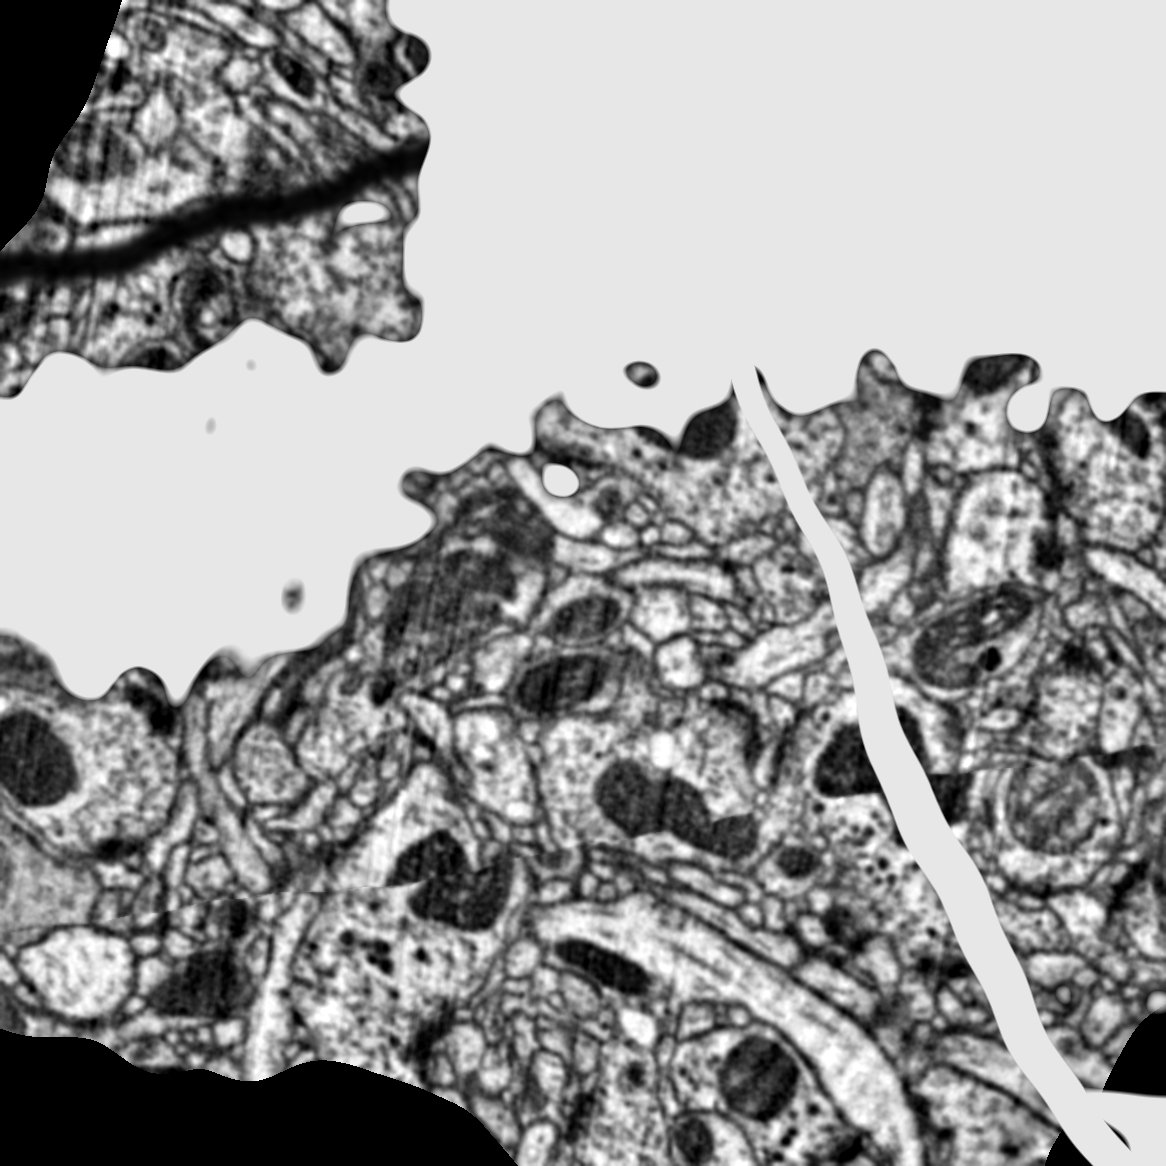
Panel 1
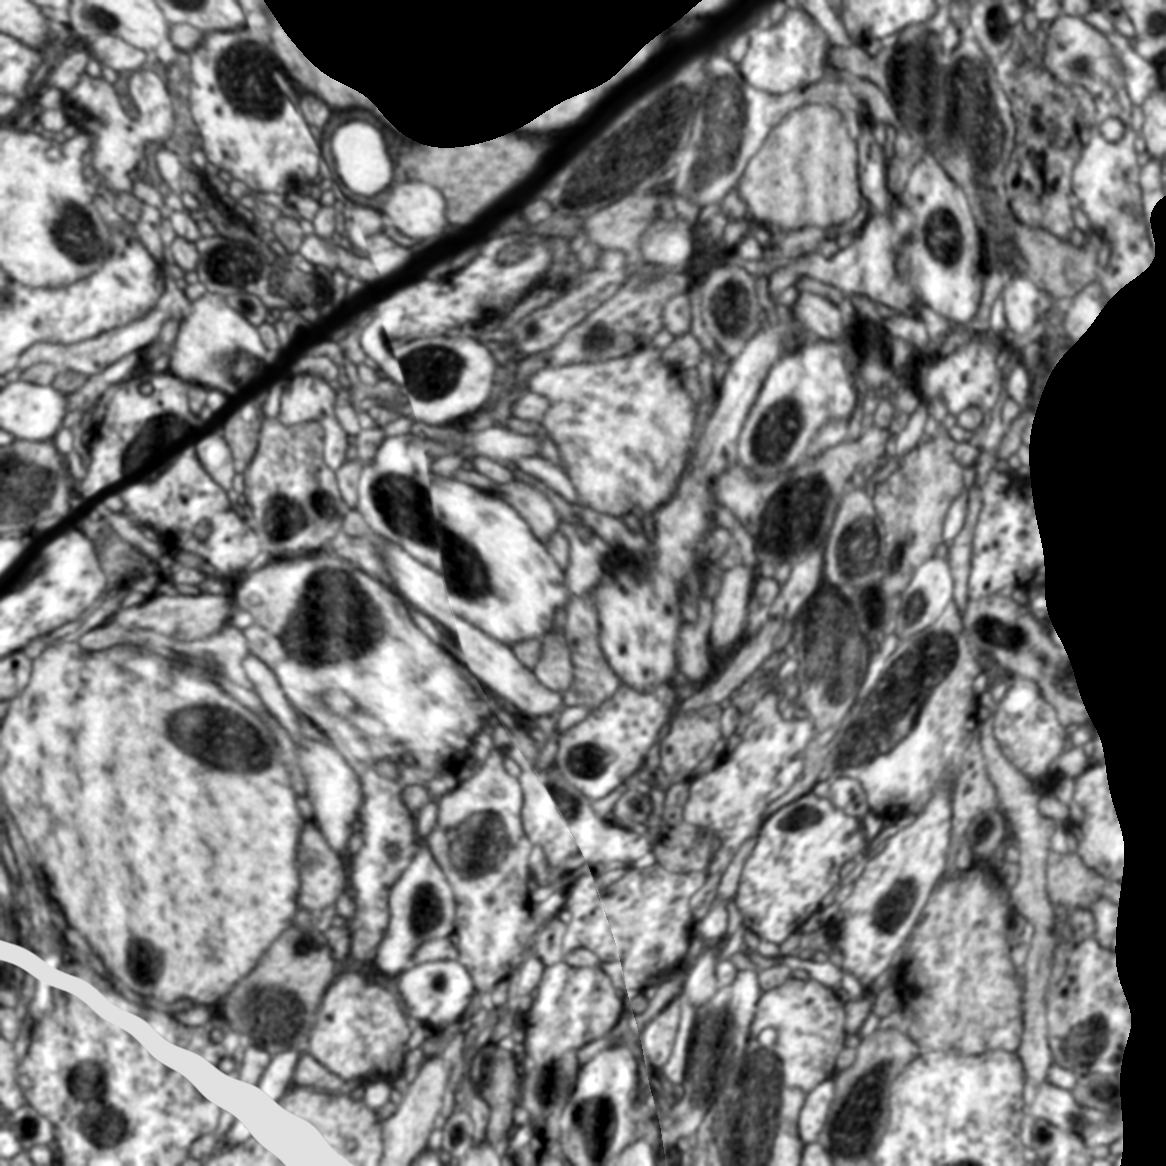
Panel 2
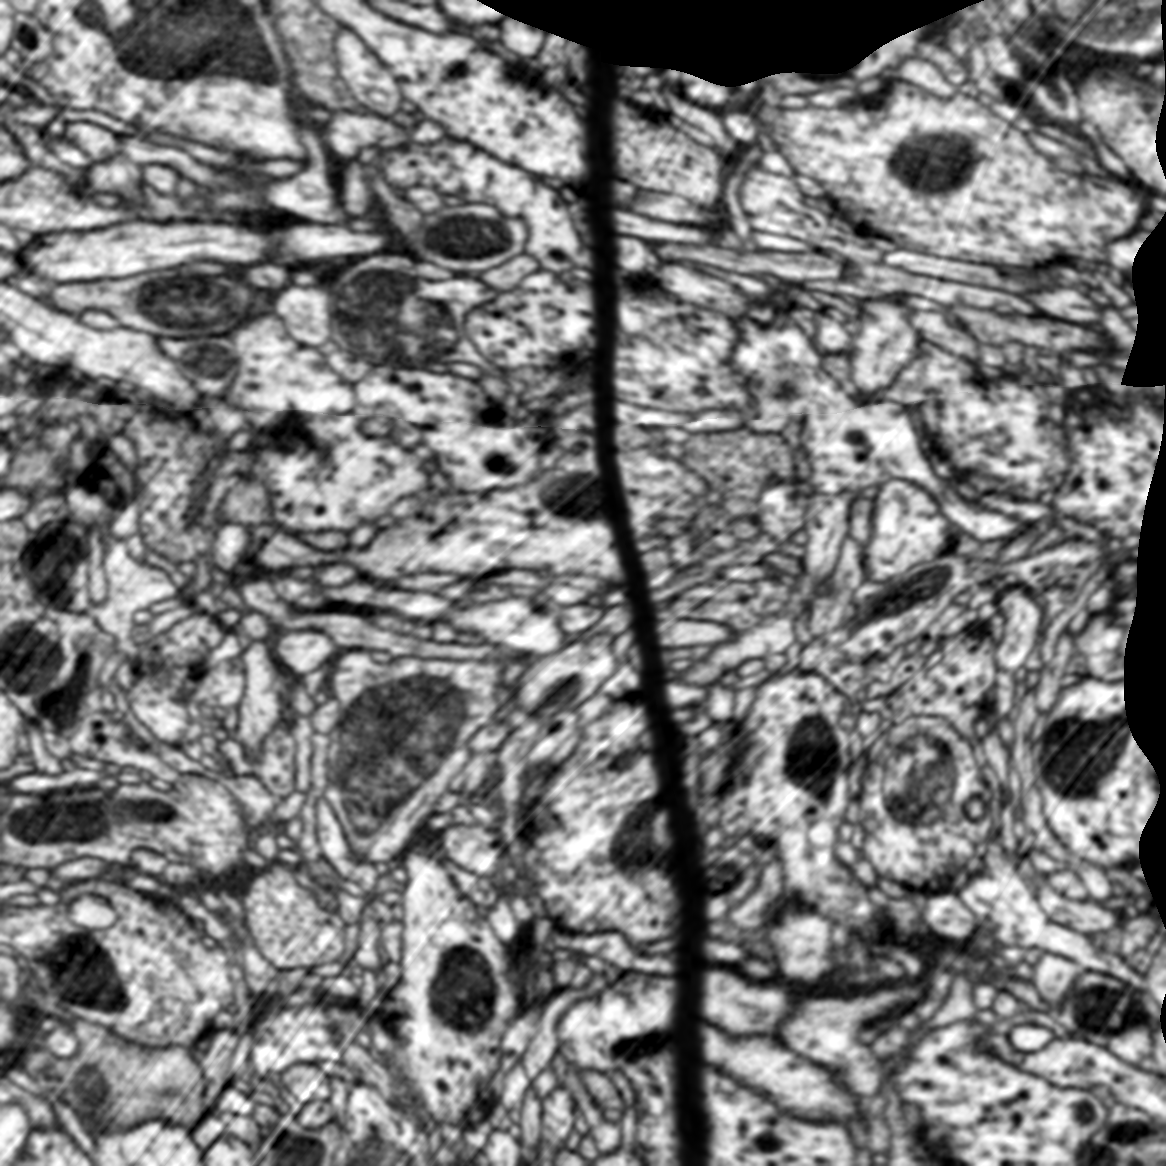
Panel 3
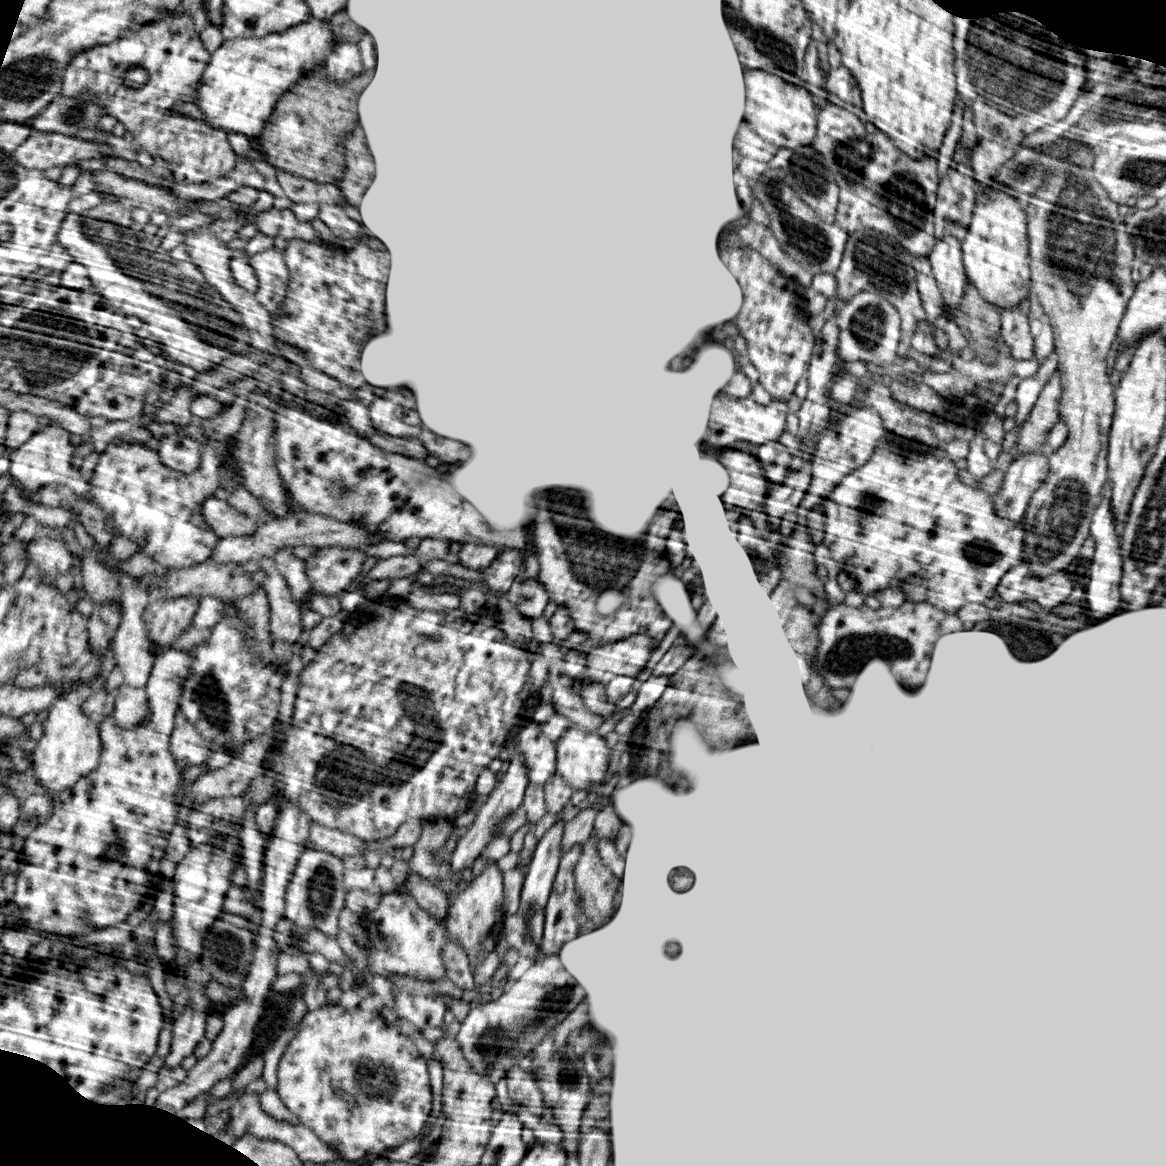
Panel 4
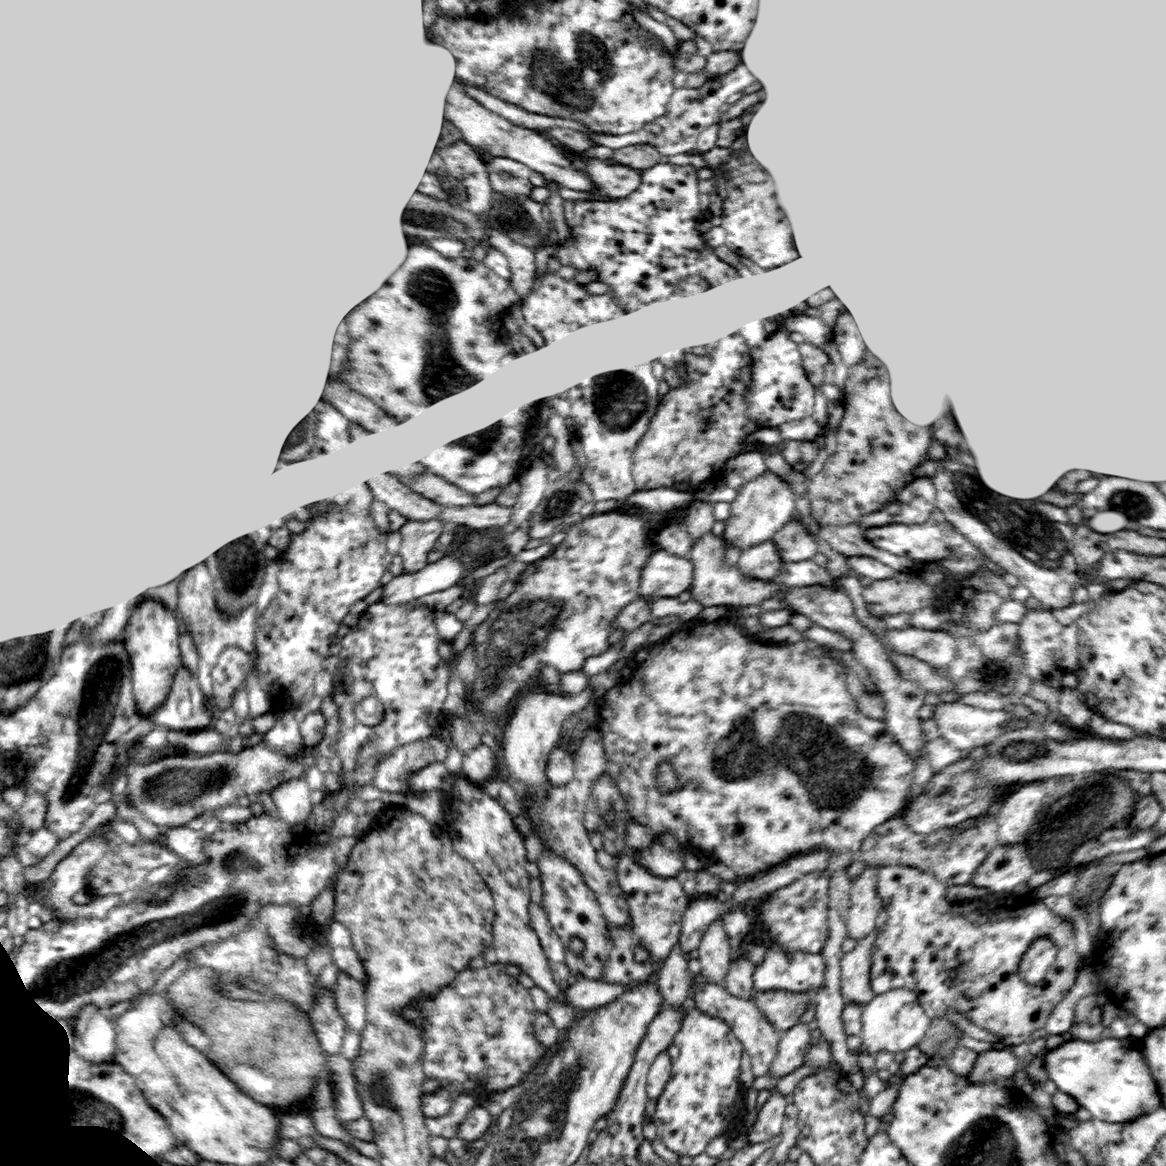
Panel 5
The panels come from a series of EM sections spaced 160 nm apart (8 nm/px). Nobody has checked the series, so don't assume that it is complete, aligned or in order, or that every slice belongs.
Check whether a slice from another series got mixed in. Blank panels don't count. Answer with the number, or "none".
2

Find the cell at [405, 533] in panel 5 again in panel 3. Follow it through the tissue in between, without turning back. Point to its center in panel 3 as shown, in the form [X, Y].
[261, 710]

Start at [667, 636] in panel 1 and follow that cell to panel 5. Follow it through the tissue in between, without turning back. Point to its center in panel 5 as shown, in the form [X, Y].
[762, 507]

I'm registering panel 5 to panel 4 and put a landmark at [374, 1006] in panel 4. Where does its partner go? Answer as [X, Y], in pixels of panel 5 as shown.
[1072, 677]

